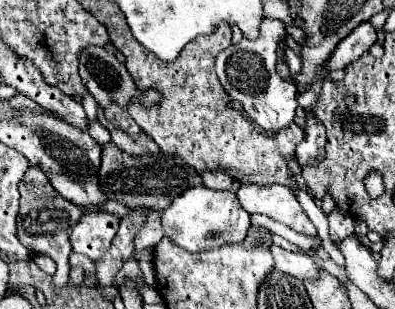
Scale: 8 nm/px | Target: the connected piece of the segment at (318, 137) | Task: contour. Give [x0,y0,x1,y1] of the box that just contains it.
[296,113,326,167]

